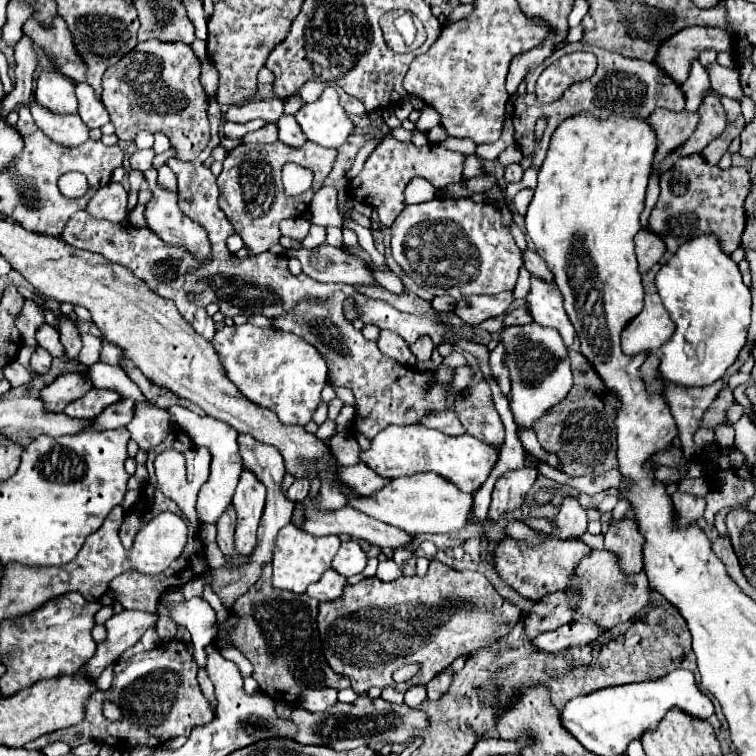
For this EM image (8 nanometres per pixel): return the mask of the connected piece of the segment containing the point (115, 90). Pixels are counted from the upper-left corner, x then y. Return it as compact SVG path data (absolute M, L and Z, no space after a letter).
M146 41L138 43L118 65L106 69L102 79L102 103L110 113L110 121L116 127L116 135L120 141L134 141L140 129L150 133L166 133L172 147L178 149L176 157L184 161L194 161L202 153L202 145L208 145L210 139L210 125L206 117L208 99L200 85L200 61L184 43L160 43L160 41Z

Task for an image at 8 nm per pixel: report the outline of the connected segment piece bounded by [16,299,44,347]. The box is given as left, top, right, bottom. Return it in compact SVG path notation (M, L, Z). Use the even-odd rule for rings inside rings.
M28 299L22 313L18 315L18 321L16 321L16 325L18 325L18 329L20 329L22 337L24 337L24 343L28 347L34 347L34 333L36 333L38 325L42 325L42 323L44 323L42 307L38 307L34 301Z

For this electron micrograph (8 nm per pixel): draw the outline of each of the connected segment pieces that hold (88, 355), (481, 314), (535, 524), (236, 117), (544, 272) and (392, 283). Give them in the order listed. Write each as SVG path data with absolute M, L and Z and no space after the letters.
M84 333L82 343L84 343L84 347L82 347L82 353L80 353L78 359L88 367L98 363L100 361L100 351L102 351L102 341L98 337L90 335L90 333Z
M498 293L494 297L464 297L464 301L456 303L454 313L468 325L478 325L484 319L504 315L508 307L514 303L514 293Z
M528 518L523 520L523 522L529 527L532 527L532 529L536 529L538 531L542 531L548 534L552 534L555 528L554 524L545 518Z
M270 97L270 99L252 99L244 105L230 105L224 119L236 121L236 123L248 123L252 119L278 123L282 115L284 115L284 101L278 97Z
M528 249L528 251L524 253L524 265L526 265L526 269L530 271L530 275L534 275L534 277L538 277L538 279L542 279L542 281L554 283L554 275L550 273L546 261L542 261L542 257L540 257L538 253L534 253L534 251Z
M378 269L378 281L382 281L382 287L396 293L396 295L402 295L406 291L406 287L402 285L402 281L392 273L392 271L380 271Z

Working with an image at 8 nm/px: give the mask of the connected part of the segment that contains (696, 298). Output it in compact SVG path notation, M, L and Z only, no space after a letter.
M702 235L686 241L658 271L654 283L676 323L668 345L658 351L662 377L684 387L714 383L736 361L750 325L750 289L742 281L738 263L722 251L718 237Z

